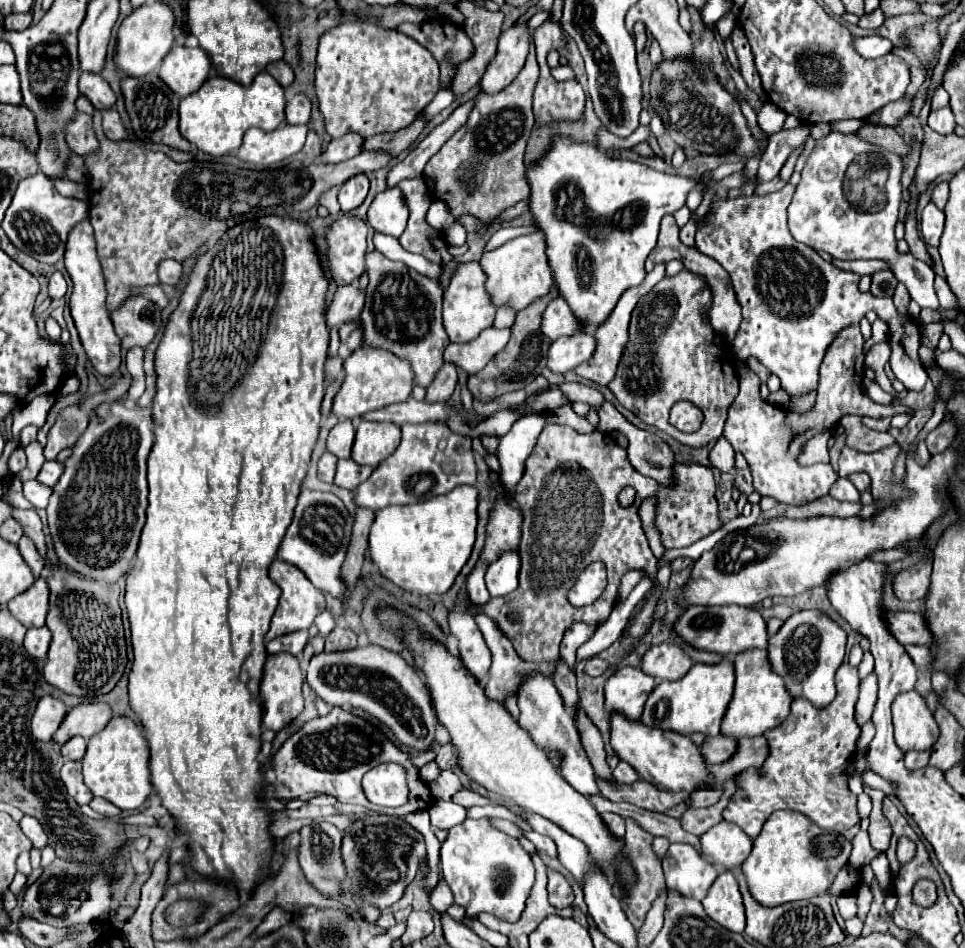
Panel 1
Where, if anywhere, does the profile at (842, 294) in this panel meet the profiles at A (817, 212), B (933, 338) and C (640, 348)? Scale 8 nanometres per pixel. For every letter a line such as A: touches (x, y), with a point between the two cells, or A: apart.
A: touches (789, 228)
B: touches (920, 333)
C: touches (732, 352)

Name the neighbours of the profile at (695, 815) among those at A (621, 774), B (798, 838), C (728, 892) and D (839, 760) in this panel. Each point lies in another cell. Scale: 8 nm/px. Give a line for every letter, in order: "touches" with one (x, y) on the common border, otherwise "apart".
A: apart
B: apart
C: apart
D: touches (723, 808)

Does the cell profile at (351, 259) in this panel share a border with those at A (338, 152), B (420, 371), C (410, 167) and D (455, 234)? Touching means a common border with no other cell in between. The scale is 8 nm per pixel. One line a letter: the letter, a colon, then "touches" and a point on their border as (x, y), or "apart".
A: apart
B: touches (365, 262)
C: apart
D: apart

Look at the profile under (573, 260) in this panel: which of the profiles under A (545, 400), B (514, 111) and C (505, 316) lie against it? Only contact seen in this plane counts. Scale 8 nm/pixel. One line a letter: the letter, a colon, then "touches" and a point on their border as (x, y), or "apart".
A: apart
B: touches (526, 182)
C: apart

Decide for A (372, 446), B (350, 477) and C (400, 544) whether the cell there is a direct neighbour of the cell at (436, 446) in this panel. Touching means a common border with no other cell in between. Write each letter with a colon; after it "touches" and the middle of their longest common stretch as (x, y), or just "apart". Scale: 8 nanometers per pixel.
A: touches (394, 451)
B: touches (365, 480)
C: touches (425, 499)

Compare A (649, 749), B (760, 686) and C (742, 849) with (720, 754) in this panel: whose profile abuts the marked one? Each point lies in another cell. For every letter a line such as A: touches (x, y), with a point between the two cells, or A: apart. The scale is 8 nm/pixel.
A: touches (702, 756)
B: touches (729, 736)
C: apart

